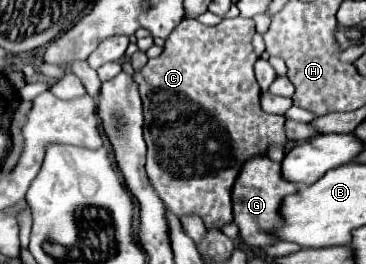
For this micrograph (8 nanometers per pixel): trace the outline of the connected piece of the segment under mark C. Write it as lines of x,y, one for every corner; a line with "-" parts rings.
242,16
222,18
218,26
204,26
198,20
182,20
170,40
164,44
164,52
158,58
148,60
148,64
134,74
144,102
148,178
170,212
176,216
196,214
202,218
208,230
220,230
232,222
230,194
242,164
254,156
266,156
272,144
290,146
284,132
286,118
266,114
260,108
260,86
252,70
254,62
258,60
252,48
254,34
254,20
246,20

